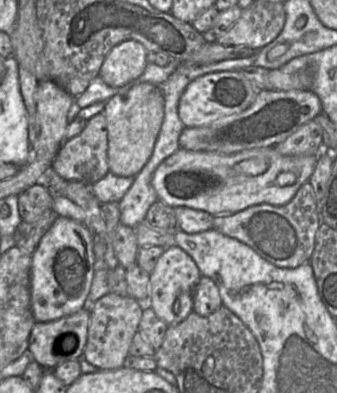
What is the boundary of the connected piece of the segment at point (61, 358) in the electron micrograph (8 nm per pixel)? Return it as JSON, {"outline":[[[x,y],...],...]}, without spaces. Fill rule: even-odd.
{"outline":[[[88,307],[49,322],[35,322],[33,326],[27,351],[31,354],[32,360],[37,362],[44,370],[53,370],[58,365],[78,360],[82,357],[87,342],[90,311]]]}

